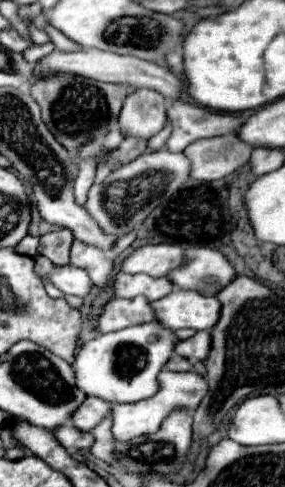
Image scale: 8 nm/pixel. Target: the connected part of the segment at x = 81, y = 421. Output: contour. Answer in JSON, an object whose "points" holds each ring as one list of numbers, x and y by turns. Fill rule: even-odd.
{"points":[[85,398,83,404,71,414,71,424,75,428,79,428,81,432,89,432,93,430,103,416,111,410,111,404,99,400,99,398]]}

